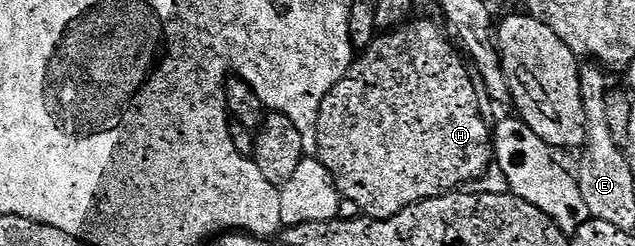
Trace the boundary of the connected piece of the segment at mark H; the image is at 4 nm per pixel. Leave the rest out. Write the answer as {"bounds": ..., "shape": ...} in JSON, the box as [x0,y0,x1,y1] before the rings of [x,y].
{"bounds":[316,19,492,221],"shape":[[[414,19],[393,31],[383,32],[357,54],[350,72],[334,84],[332,91],[324,95],[324,103],[320,103],[316,157],[331,173],[339,194],[352,199],[365,216],[378,221],[394,217],[421,201],[457,190],[465,181],[481,176],[491,165],[492,129],[489,124],[486,126],[478,106],[479,86],[463,54],[450,41],[446,41],[434,21]]]}

